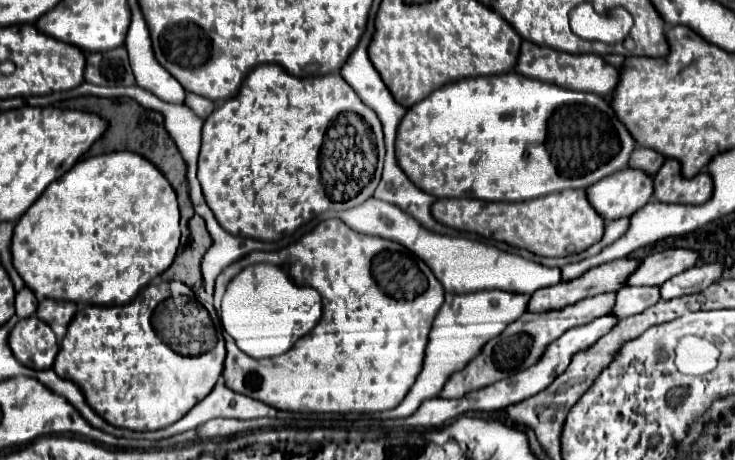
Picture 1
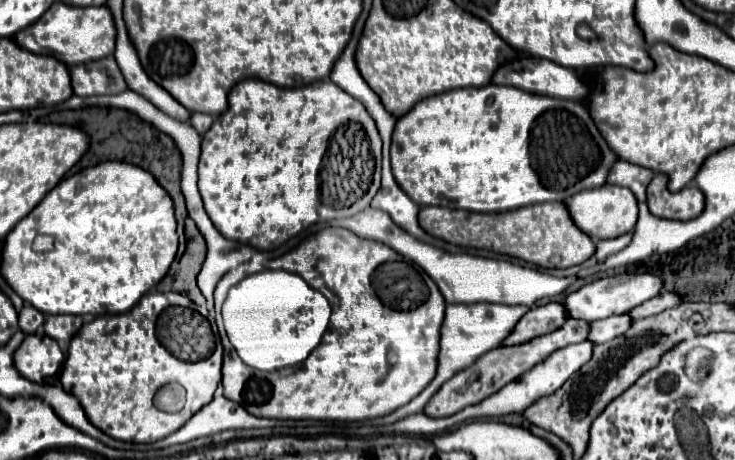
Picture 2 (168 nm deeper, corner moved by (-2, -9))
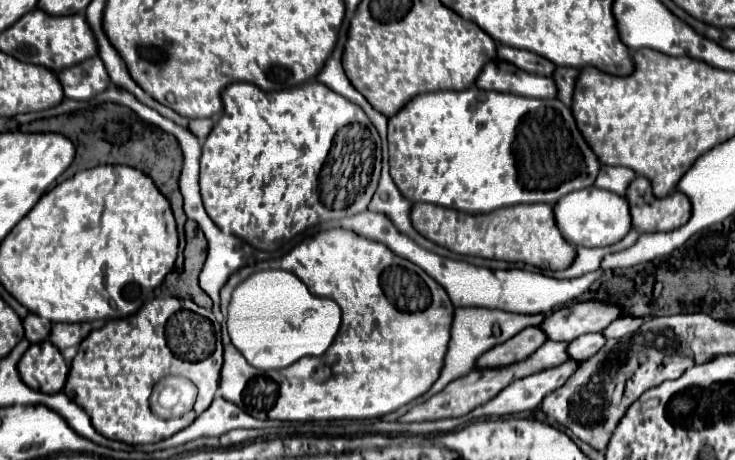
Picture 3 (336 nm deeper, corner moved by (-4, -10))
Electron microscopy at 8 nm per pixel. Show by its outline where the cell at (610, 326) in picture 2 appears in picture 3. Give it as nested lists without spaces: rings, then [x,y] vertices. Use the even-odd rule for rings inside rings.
[[[586,333],[586,335],[580,335],[578,339],[570,341],[570,347],[568,347],[568,355],[572,359],[578,359],[578,361],[586,361],[588,357],[592,357],[594,353],[598,353],[606,343],[606,337],[602,333]]]

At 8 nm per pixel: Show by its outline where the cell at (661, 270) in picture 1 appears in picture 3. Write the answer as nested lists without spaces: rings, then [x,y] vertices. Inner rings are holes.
[[[590,299],[552,311],[550,315],[546,315],[540,327],[544,327],[548,339],[572,341],[584,333],[604,331],[604,327],[608,327],[620,315],[622,315],[620,305],[612,301]]]

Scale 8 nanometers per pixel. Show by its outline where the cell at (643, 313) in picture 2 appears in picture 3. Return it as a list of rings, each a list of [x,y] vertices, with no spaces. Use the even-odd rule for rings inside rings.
[[[624,315],[624,317],[618,317],[610,327],[606,327],[606,329],[604,329],[604,335],[606,335],[606,339],[622,337],[622,335],[626,335],[626,333],[636,331],[642,323],[644,323],[642,317],[630,317],[630,315]]]

